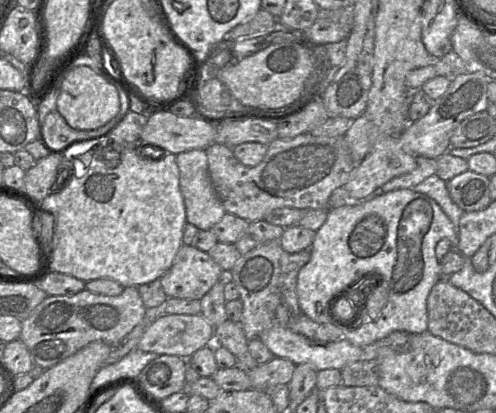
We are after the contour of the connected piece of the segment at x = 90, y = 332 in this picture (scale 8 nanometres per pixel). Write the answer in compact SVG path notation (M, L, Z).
M124 288L117 296L107 296L82 290L74 295L47 296L21 321L19 339L25 344L33 363L49 369L93 341L117 344L144 318L146 308L138 288Z

